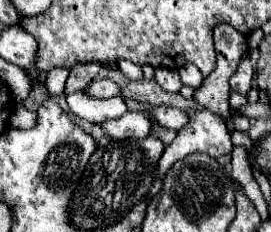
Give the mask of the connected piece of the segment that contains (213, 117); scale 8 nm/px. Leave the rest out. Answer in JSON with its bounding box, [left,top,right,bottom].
[156,109,232,181]

